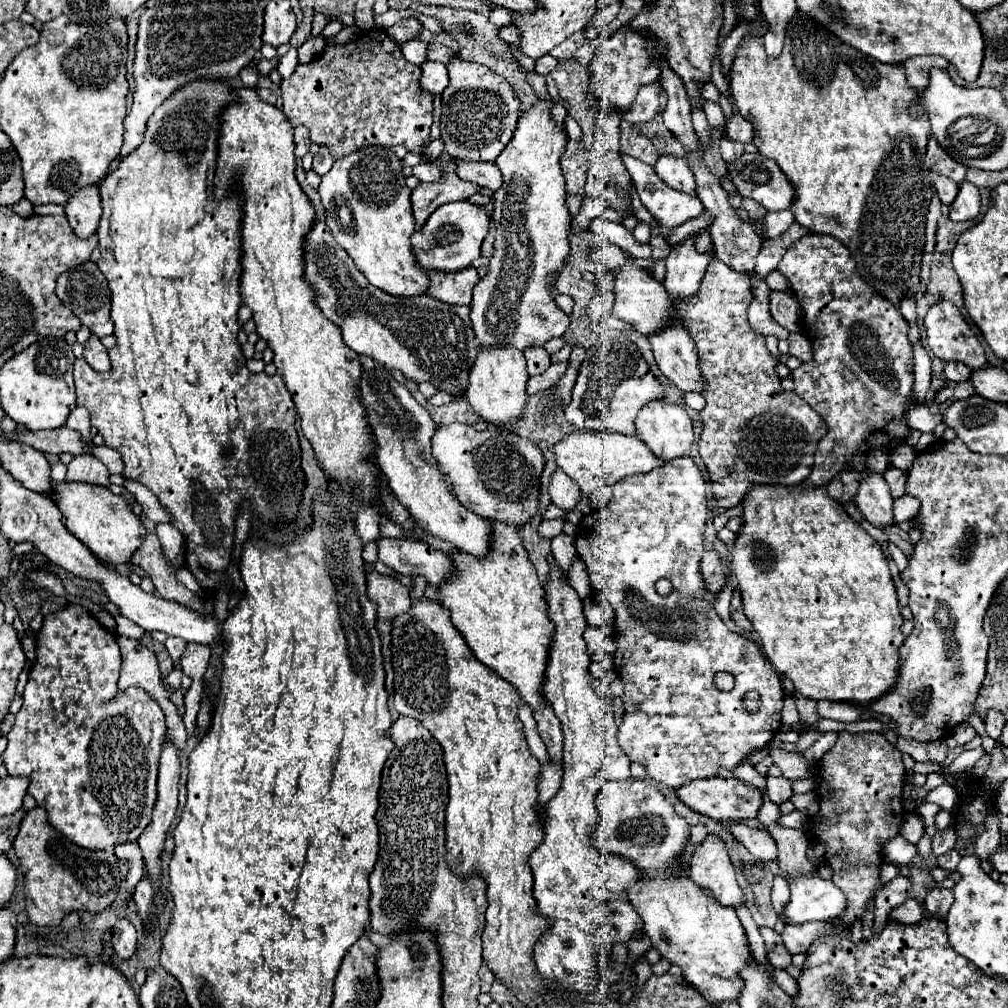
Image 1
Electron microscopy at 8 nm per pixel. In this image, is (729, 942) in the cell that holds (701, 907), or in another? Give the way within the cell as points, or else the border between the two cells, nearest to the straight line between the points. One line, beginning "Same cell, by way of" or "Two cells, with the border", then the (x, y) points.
Same cell, by way of (705, 942)

